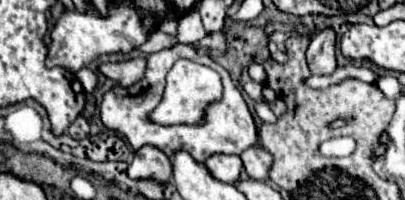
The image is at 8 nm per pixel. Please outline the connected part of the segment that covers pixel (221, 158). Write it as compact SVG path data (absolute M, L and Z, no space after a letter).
M210 155L206 159L206 167L216 179L224 183L236 183L244 169L242 159L238 155Z

